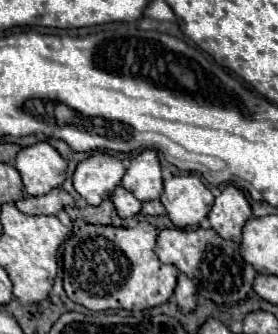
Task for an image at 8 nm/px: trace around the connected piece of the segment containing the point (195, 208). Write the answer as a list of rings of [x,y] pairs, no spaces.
[[[196,174],[172,176],[160,196],[170,220],[178,228],[194,228],[208,216],[214,196]]]

